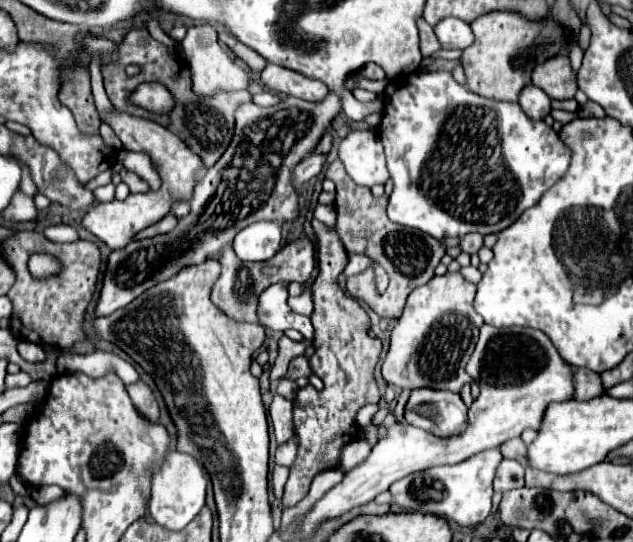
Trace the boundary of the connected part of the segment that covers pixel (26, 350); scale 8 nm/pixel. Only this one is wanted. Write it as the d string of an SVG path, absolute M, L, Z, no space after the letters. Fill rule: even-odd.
M18 343L18 353L28 363L42 363L48 357L46 351L40 345L34 345L34 343Z

